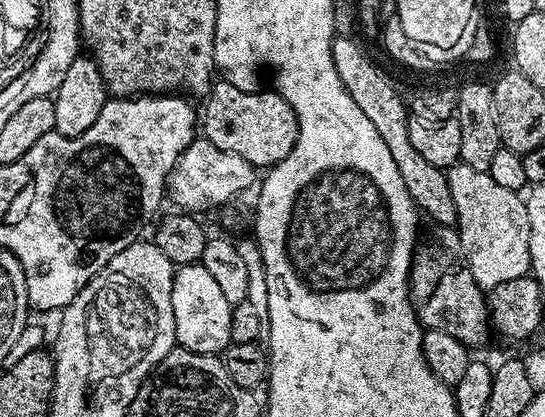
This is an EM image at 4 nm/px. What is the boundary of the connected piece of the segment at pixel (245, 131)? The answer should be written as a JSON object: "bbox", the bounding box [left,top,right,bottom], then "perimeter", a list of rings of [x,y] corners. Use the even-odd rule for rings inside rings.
{"bbox":[201,79,299,170],"perimeter":[[[220,79],[205,97],[207,105],[201,108],[201,132],[217,150],[238,154],[257,170],[269,170],[293,150],[299,137],[297,114],[274,90],[246,92]]]}

